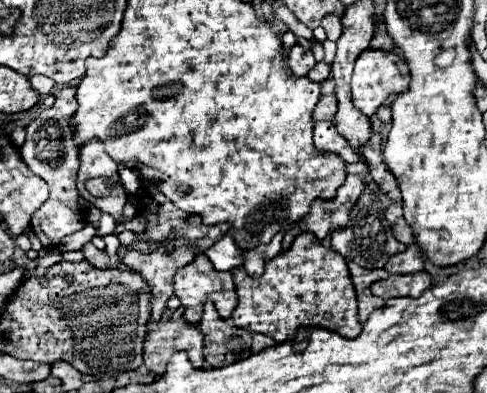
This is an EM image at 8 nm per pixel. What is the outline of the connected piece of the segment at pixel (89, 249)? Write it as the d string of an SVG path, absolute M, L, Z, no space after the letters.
M86 243L80 251L84 253L84 257L86 257L86 261L88 261L90 265L94 265L94 267L98 267L98 269L110 267L110 257L108 257L108 253L96 249L92 243Z

